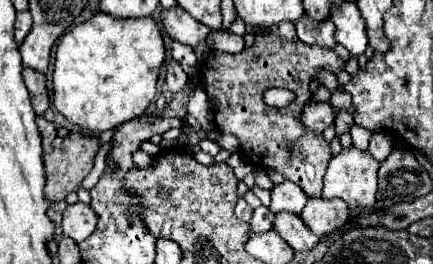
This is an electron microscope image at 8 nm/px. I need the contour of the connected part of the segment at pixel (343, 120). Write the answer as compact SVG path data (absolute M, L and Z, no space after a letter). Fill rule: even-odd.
M340 111L340 113L342 113L342 115L338 115L338 117L334 119L334 127L336 127L338 137L344 135L344 133L348 133L350 127L354 125L354 119L352 119L352 115L350 115L348 111Z

